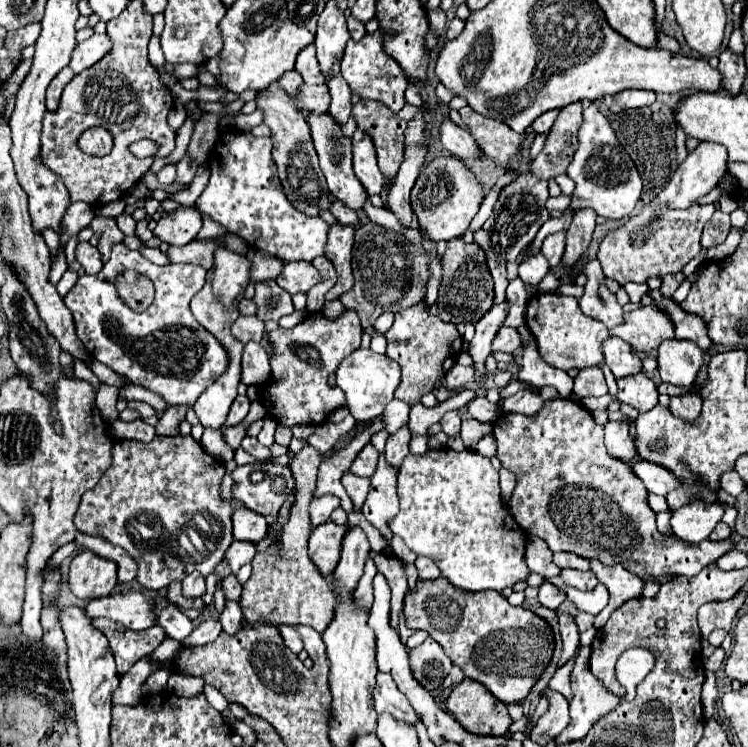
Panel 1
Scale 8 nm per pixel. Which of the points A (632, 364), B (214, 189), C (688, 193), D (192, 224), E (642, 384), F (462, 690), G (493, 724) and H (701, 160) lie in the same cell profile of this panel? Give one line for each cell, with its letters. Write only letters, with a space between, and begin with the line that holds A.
A
B
C H
D
E
F G

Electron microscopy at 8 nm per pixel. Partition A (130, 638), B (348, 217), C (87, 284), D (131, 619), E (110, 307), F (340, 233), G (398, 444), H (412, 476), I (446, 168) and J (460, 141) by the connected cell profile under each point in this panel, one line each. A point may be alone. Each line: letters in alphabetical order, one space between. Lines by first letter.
A
B
C E
D
F
G
H
I
J

